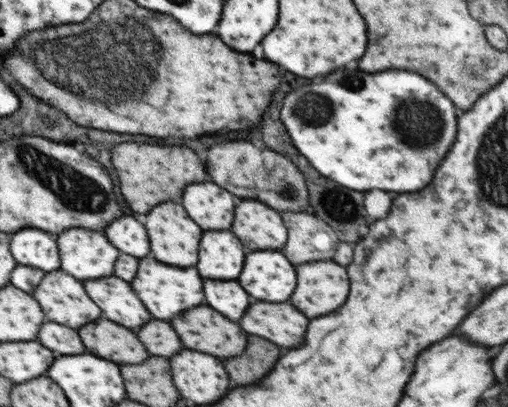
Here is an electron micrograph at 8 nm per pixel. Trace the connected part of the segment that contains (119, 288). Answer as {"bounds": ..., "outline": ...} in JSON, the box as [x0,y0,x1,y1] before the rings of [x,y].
{"bounds":[84,276,150,328],"outline":[[[110,276],[110,280],[86,280],[84,284],[90,288],[90,296],[102,304],[102,312],[106,312],[102,318],[118,320],[118,324],[126,324],[126,328],[136,328],[150,320],[148,310],[124,280]]]}

